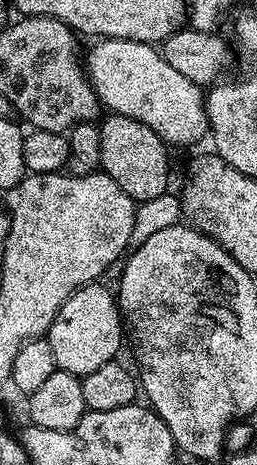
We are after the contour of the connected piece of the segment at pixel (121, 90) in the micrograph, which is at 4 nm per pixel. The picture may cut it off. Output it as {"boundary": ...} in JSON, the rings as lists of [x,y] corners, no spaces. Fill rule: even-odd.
{"boundary":[[[104,38],[95,43],[90,54],[88,50],[85,55],[84,65],[98,94],[99,103],[109,113],[128,116],[132,120],[140,120],[140,124],[148,124],[148,128],[152,128],[152,132],[156,132],[156,136],[160,136],[171,147],[190,146],[202,137],[207,137],[206,94],[203,87],[192,84],[192,80],[187,80],[181,72],[176,72],[176,68],[172,68],[172,64],[168,64],[168,60],[164,60],[162,53],[151,43],[123,38]]]}

